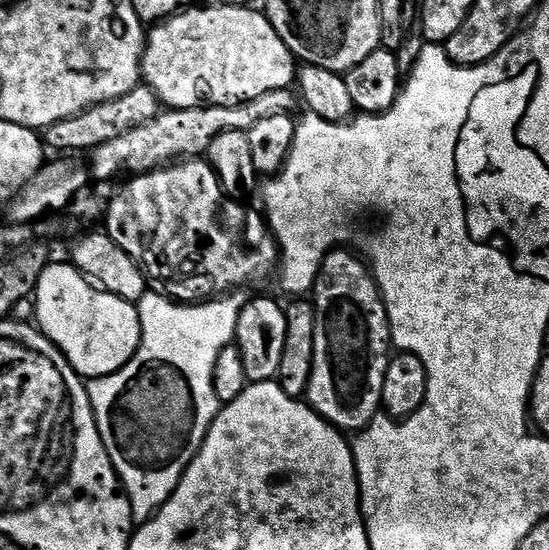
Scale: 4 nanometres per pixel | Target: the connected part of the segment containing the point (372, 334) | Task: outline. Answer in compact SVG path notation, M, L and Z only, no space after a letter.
M338 247L323 259L312 297L317 317L313 321L313 370L307 404L338 429L360 431L382 408L383 379L391 360L389 316L381 289L356 252Z

